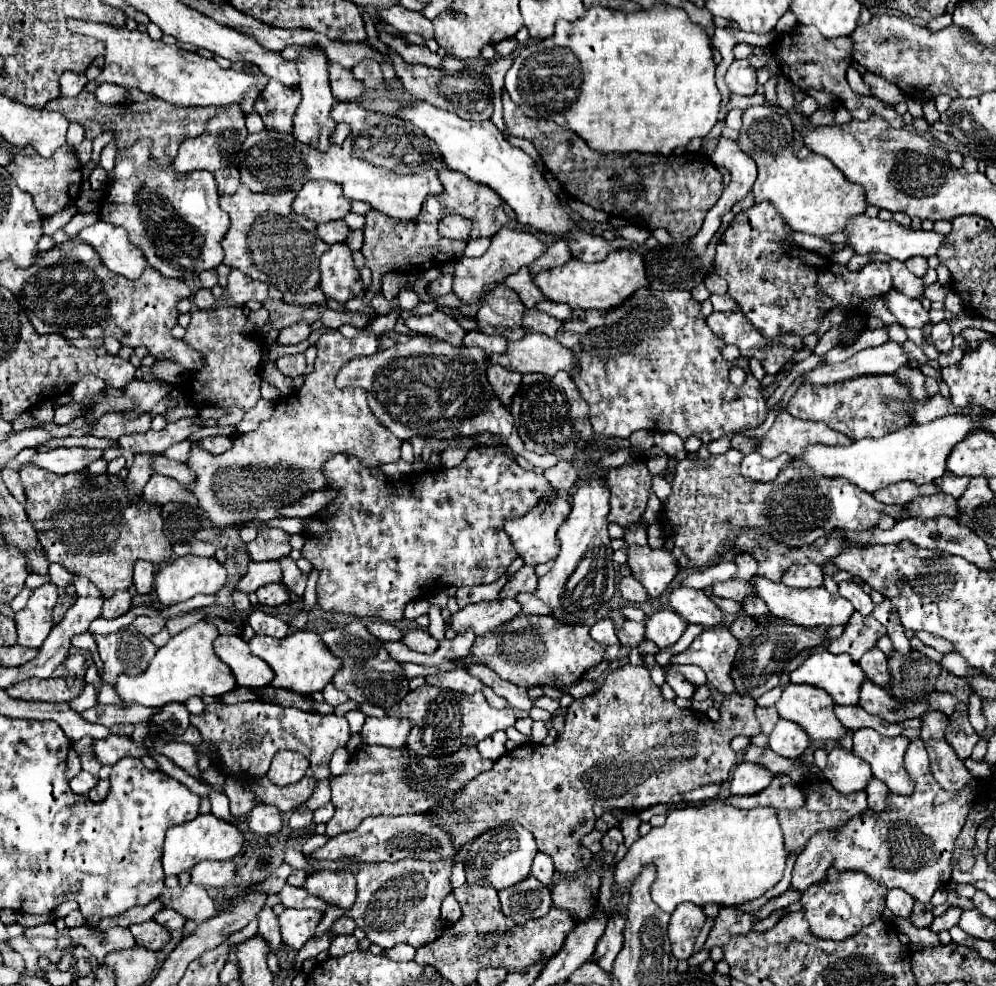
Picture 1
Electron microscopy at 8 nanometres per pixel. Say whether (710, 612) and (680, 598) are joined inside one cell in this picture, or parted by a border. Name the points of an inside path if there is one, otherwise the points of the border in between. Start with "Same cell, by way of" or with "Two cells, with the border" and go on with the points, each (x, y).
Same cell, by way of (709, 607), (696, 605)

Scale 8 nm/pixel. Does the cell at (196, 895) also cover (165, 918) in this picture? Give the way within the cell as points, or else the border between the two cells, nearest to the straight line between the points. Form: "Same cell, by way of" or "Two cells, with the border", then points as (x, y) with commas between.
Two cells, with the border (162, 909), (172, 908), (173, 910), (176, 910), (179, 914), (182, 914), (186, 918), (186, 920)

